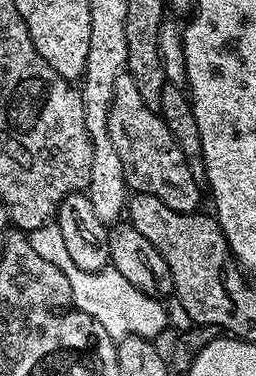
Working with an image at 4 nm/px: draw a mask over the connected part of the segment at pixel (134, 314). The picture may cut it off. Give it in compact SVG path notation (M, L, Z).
M48 224L32 230L27 234L27 239L29 244L33 244L33 252L39 253L42 258L49 260L49 264L55 264L65 274L77 309L93 316L93 320L97 320L97 324L101 324L101 328L105 328L111 338L122 340L134 336L153 339L169 326L164 303L133 288L133 284L129 284L129 280L125 280L121 272L108 268L97 274L86 274L84 270L77 268L65 248L65 240L61 240L61 228L58 224Z

